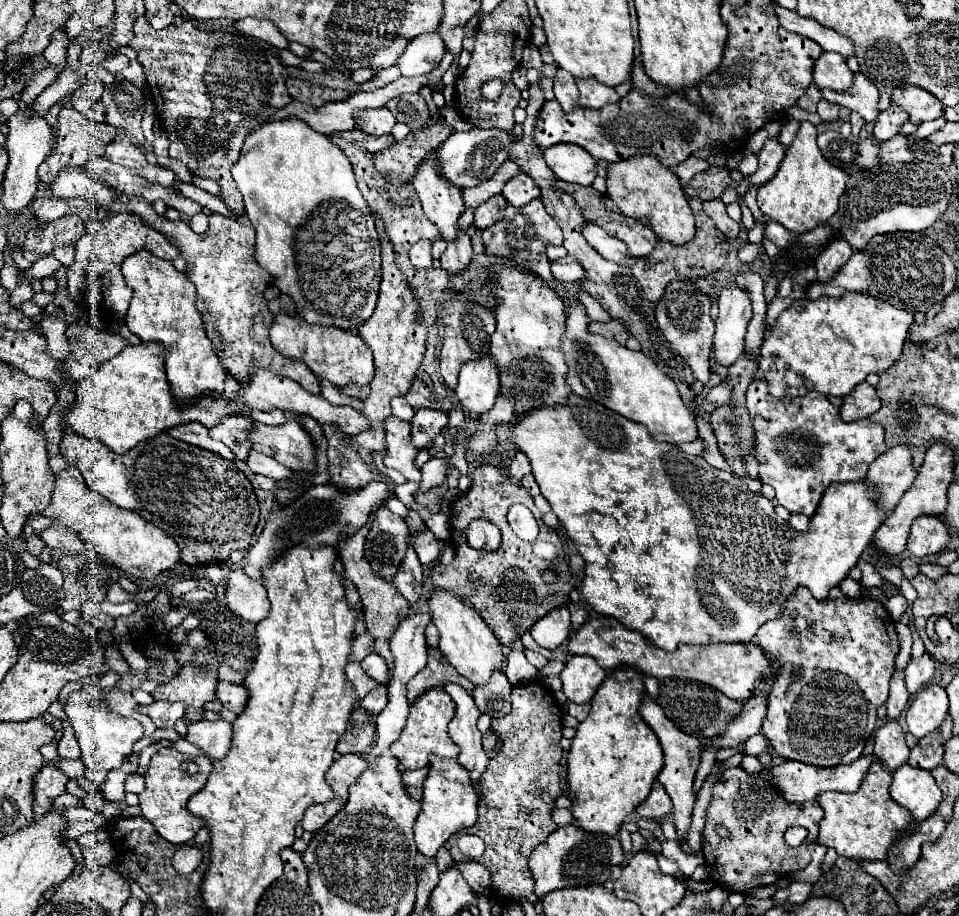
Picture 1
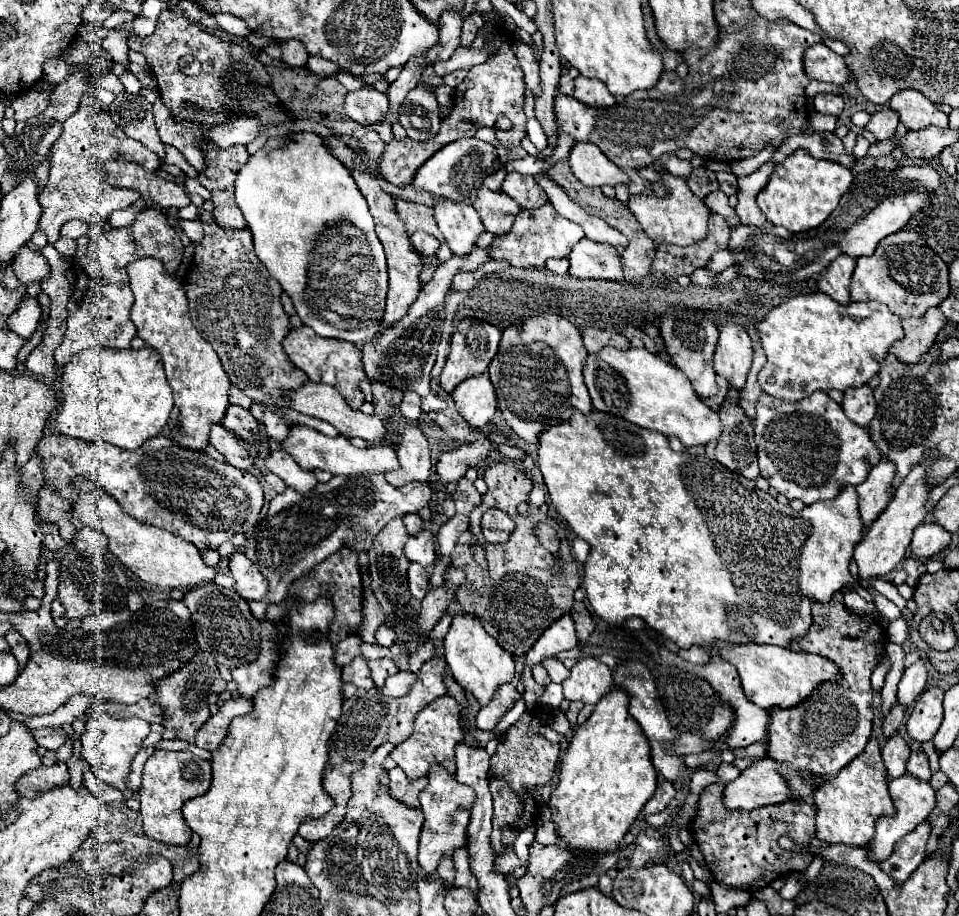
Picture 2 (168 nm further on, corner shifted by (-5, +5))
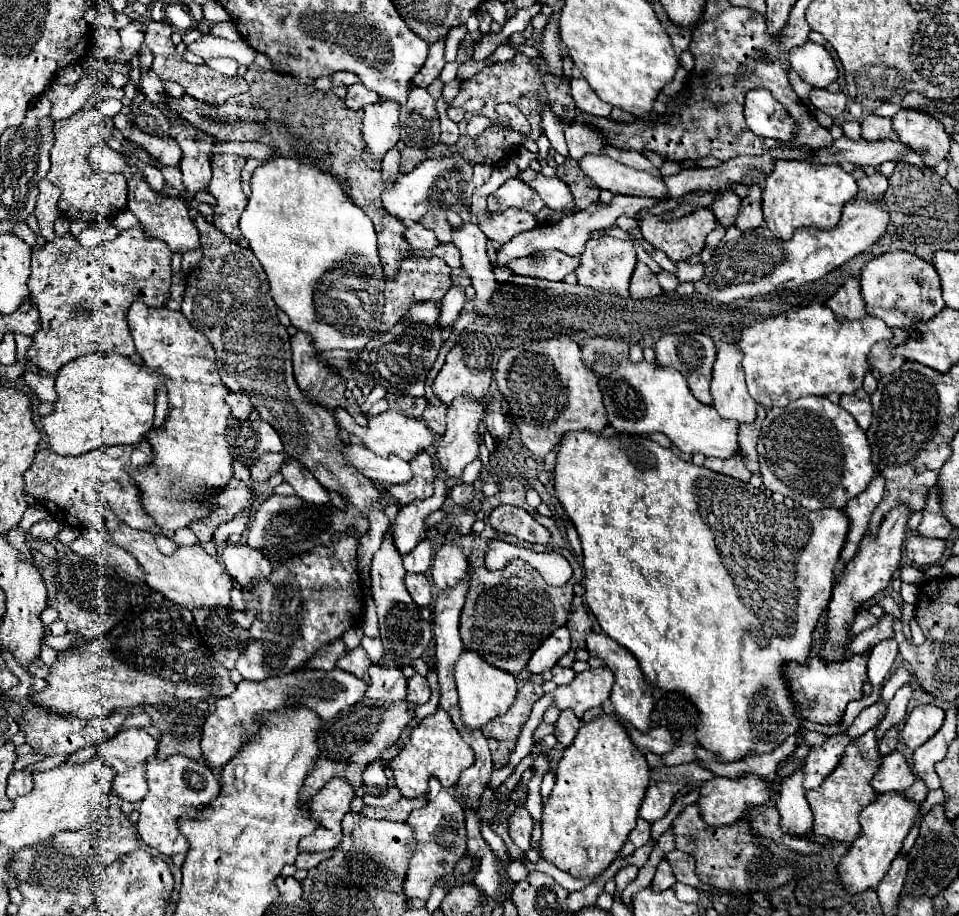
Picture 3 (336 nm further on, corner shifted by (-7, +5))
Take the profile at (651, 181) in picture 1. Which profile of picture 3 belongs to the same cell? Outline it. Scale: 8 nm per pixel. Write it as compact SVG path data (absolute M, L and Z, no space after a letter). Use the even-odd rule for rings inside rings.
M696 208L694 212L690 212L682 218L672 218L672 220L664 220L662 216L644 214L640 218L640 226L642 226L644 240L648 240L654 248L662 250L672 262L678 262L678 260L686 260L686 258L702 252L706 236L716 228L716 216L712 214L710 208Z

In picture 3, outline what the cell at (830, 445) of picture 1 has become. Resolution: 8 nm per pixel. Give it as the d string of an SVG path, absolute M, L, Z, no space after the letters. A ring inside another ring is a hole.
M806 396L790 402L784 408L768 408L760 432L758 460L764 486L770 492L780 492L786 498L800 502L808 510L820 510L828 506L844 508L850 498L866 490L876 474L864 430L856 426L856 420L842 406L832 404L824 396Z

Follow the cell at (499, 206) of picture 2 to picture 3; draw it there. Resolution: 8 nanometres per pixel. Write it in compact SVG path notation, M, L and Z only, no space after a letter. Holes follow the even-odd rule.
M508 208L504 212L494 212L492 216L480 216L478 224L484 230L484 234L488 234L490 240L504 244L512 236L536 228L538 220L534 214L528 214L526 210Z

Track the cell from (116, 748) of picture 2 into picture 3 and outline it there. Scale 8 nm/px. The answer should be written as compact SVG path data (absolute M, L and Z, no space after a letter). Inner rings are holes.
M128 728L128 730L120 730L114 738L106 740L100 744L100 754L104 758L104 762L114 768L114 772L118 774L118 778L112 780L112 792L118 794L122 800L128 802L138 802L144 798L148 784L146 784L146 760L148 756L156 754L156 740L144 730L144 728Z

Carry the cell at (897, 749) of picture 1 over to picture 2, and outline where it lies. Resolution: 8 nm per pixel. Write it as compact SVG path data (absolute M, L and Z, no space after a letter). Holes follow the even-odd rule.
M896 734L892 736L884 748L882 748L882 758L884 758L884 764L886 764L886 774L888 774L888 780L894 780L894 778L900 778L906 774L906 760L910 756L910 748L908 744Z

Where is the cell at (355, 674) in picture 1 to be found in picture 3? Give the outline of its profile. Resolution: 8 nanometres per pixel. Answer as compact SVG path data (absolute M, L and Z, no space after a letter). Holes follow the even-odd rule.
M358 646L358 648L354 648L354 650L350 650L344 658L340 658L340 662L336 664L340 670L344 670L344 672L350 672L350 674L354 674L356 678L360 678L360 680L364 680L366 684L370 682L370 678L368 678L368 666L370 666L370 658L366 656L366 652L364 652L364 648L362 646Z

